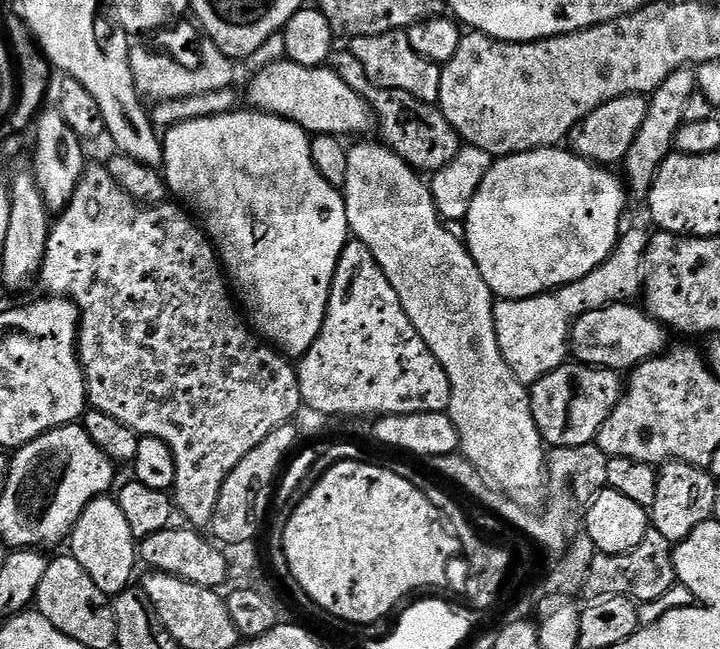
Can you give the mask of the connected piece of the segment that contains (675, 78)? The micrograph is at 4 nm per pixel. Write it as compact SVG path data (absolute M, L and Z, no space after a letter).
M685 66L674 70L674 74L666 77L662 86L655 88L648 96L648 113L634 138L634 142L628 148L627 154L624 155L622 165L622 176L626 181L627 191L631 195L633 192L640 198L647 197L660 169L660 163L673 151L676 131L684 123L686 102L690 102L690 94L694 94L696 91L695 71L691 67Z

